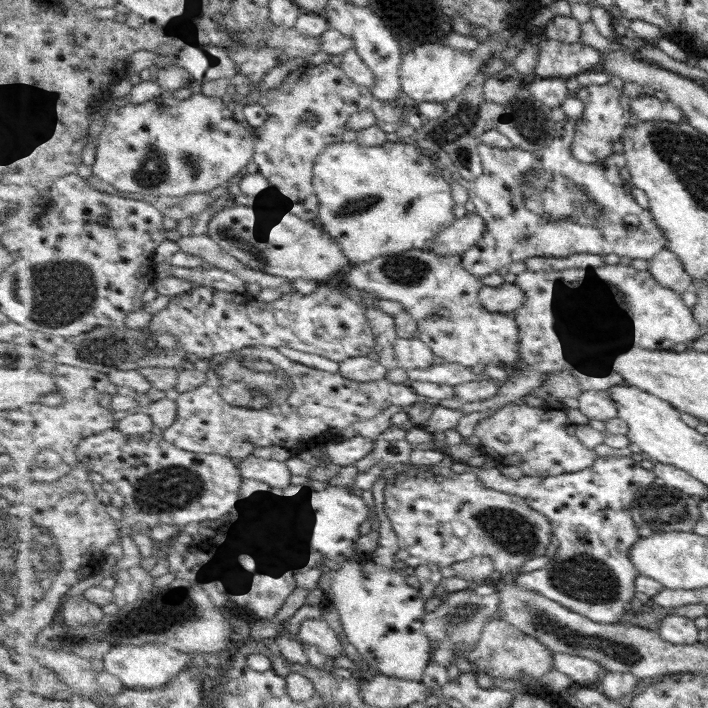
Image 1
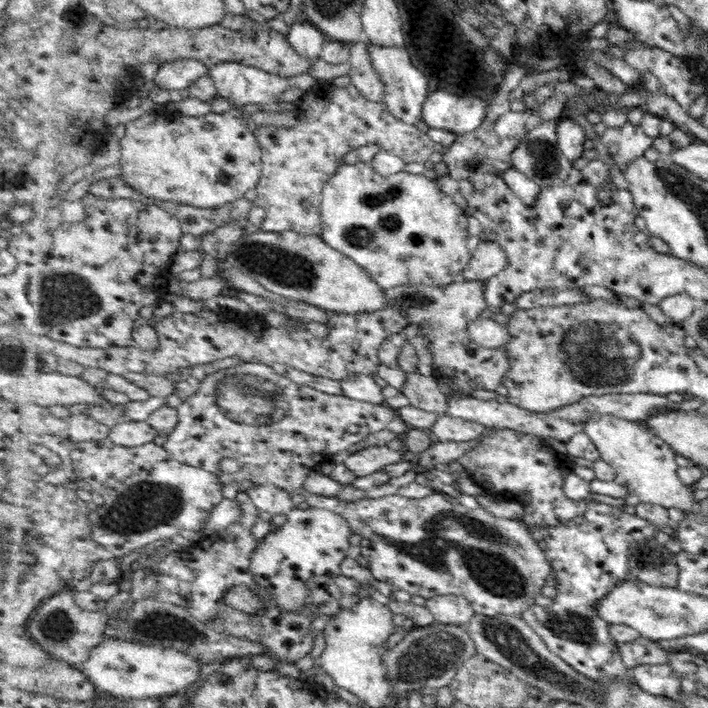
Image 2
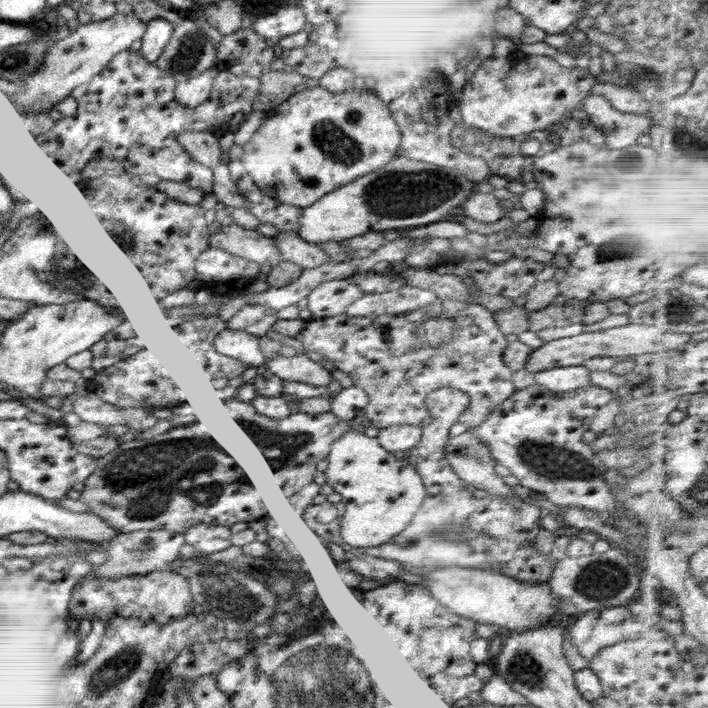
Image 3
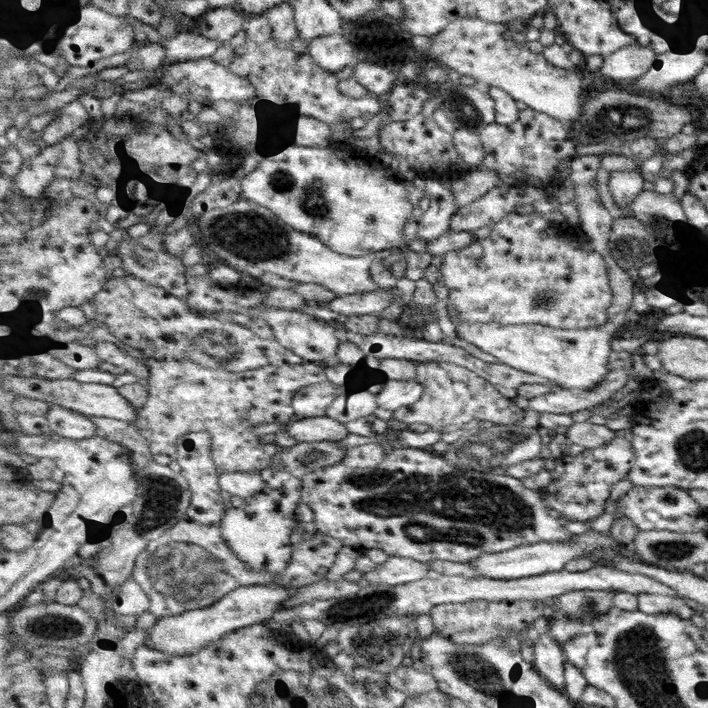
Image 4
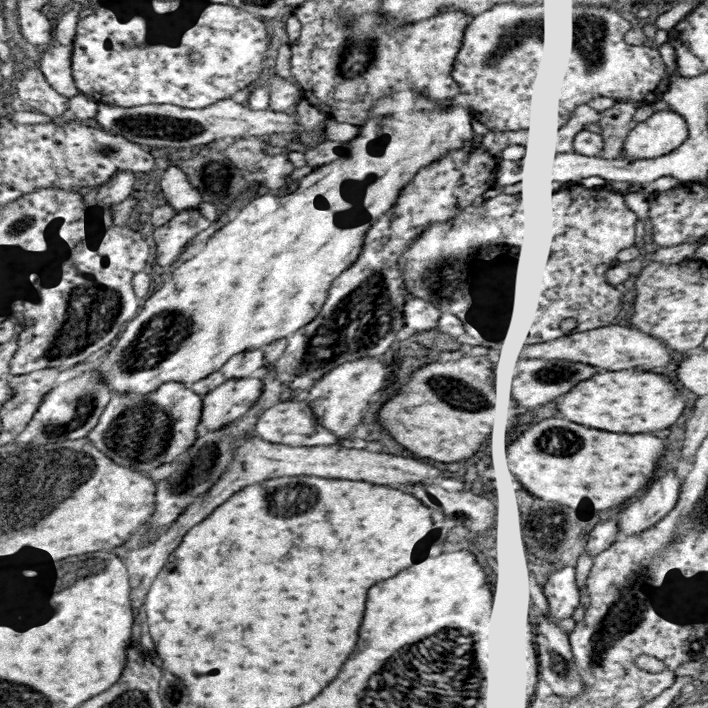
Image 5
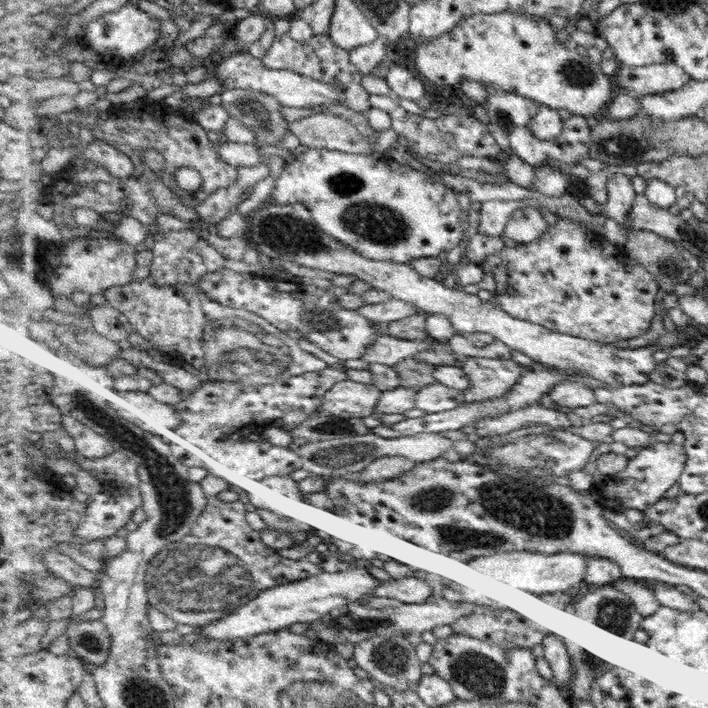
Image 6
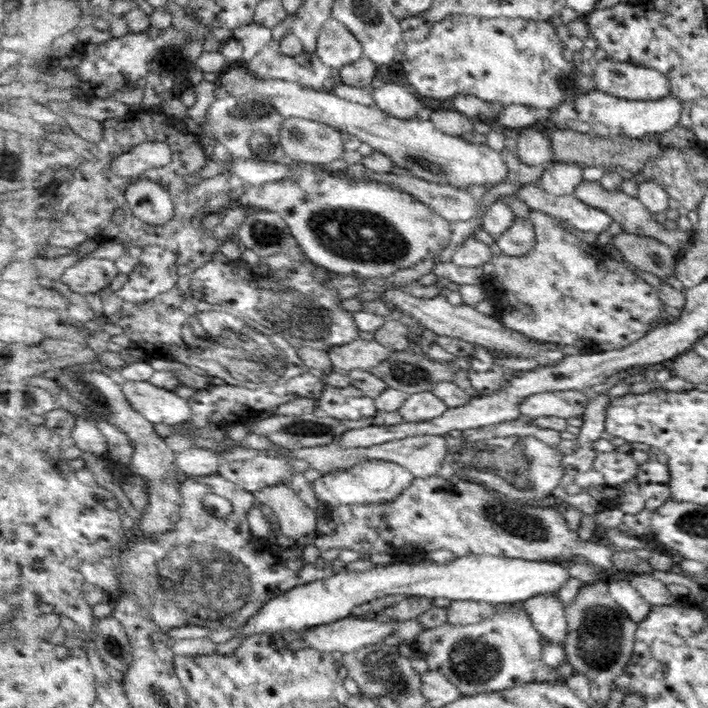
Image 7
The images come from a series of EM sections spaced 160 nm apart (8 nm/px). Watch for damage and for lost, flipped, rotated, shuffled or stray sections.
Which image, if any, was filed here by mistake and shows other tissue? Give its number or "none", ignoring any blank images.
5

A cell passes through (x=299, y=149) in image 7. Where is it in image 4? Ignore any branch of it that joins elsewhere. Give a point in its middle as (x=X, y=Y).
(x=302, y=131)

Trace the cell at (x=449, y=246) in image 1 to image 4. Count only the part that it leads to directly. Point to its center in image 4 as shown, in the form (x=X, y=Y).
(x=472, y=186)

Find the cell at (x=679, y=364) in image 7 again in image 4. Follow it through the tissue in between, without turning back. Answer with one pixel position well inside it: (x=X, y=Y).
(x=693, y=358)

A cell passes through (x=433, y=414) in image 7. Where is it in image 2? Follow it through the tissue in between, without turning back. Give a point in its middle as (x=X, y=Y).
(x=449, y=429)

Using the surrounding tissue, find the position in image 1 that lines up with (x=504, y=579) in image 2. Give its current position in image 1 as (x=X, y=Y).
(x=514, y=542)

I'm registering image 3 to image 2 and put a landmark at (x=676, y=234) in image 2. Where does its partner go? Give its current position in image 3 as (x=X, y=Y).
(x=37, y=113)

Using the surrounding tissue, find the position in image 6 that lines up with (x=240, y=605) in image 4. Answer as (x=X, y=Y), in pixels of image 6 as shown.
(x=267, y=611)

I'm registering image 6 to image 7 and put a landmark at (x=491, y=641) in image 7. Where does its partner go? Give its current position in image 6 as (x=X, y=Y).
(x=487, y=645)

